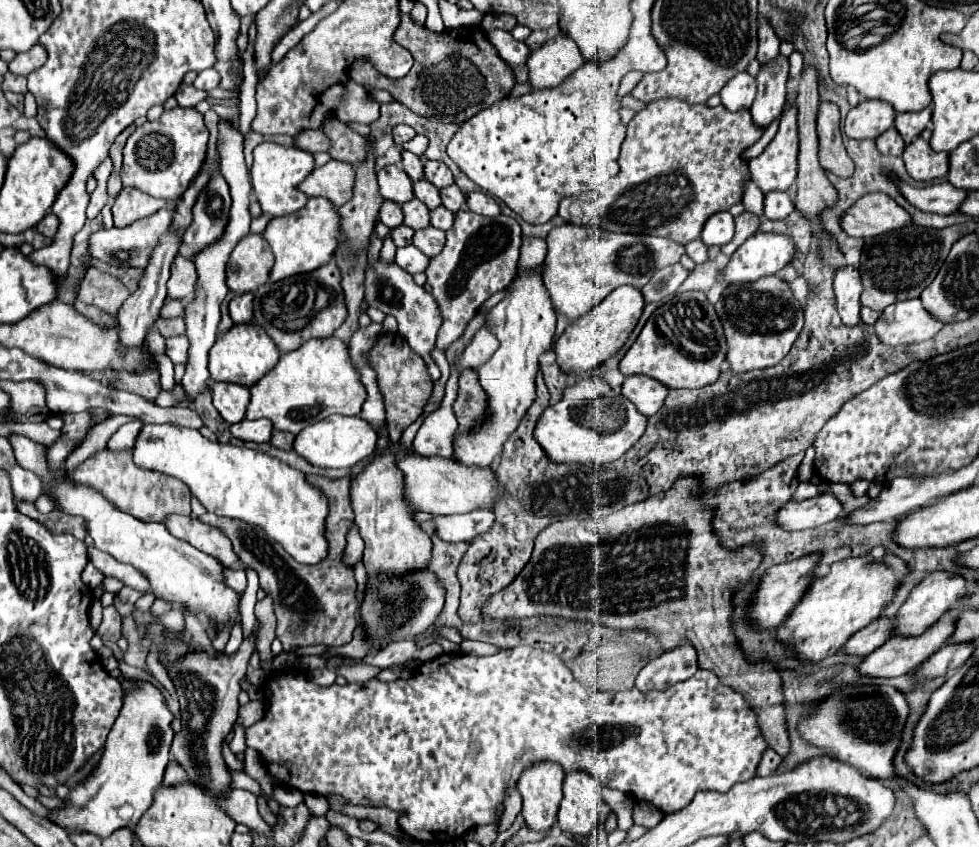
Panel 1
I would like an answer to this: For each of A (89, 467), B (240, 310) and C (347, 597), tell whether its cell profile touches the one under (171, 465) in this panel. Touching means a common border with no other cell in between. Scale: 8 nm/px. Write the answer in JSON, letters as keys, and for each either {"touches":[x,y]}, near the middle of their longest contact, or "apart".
{"A":{"touches":[159,474]},"B":"apart","C":{"touches":[276,539]}}

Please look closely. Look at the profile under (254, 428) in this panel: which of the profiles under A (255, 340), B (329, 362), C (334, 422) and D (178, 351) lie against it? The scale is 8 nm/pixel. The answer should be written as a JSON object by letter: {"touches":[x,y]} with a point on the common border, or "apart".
{"A":"apart","B":{"touches":[261,417]},"C":"apart","D":"apart"}

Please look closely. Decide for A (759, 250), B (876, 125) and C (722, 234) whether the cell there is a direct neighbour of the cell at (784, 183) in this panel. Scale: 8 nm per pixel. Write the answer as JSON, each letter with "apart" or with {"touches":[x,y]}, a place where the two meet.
{"A":"apart","B":"apart","C":"apart"}

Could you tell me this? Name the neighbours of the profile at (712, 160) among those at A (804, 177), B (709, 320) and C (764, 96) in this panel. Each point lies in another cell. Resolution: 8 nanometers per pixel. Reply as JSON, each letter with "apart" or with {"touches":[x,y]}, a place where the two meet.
{"A":"apart","B":"apart","C":{"touches":[753,122]}}

